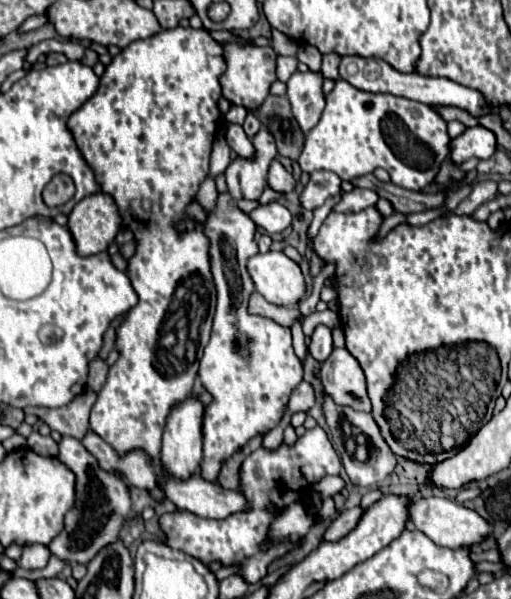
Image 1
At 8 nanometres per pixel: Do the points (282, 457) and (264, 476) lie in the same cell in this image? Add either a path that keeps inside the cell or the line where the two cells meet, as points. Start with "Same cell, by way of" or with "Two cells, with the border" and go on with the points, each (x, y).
Same cell, by way of (267, 461)

